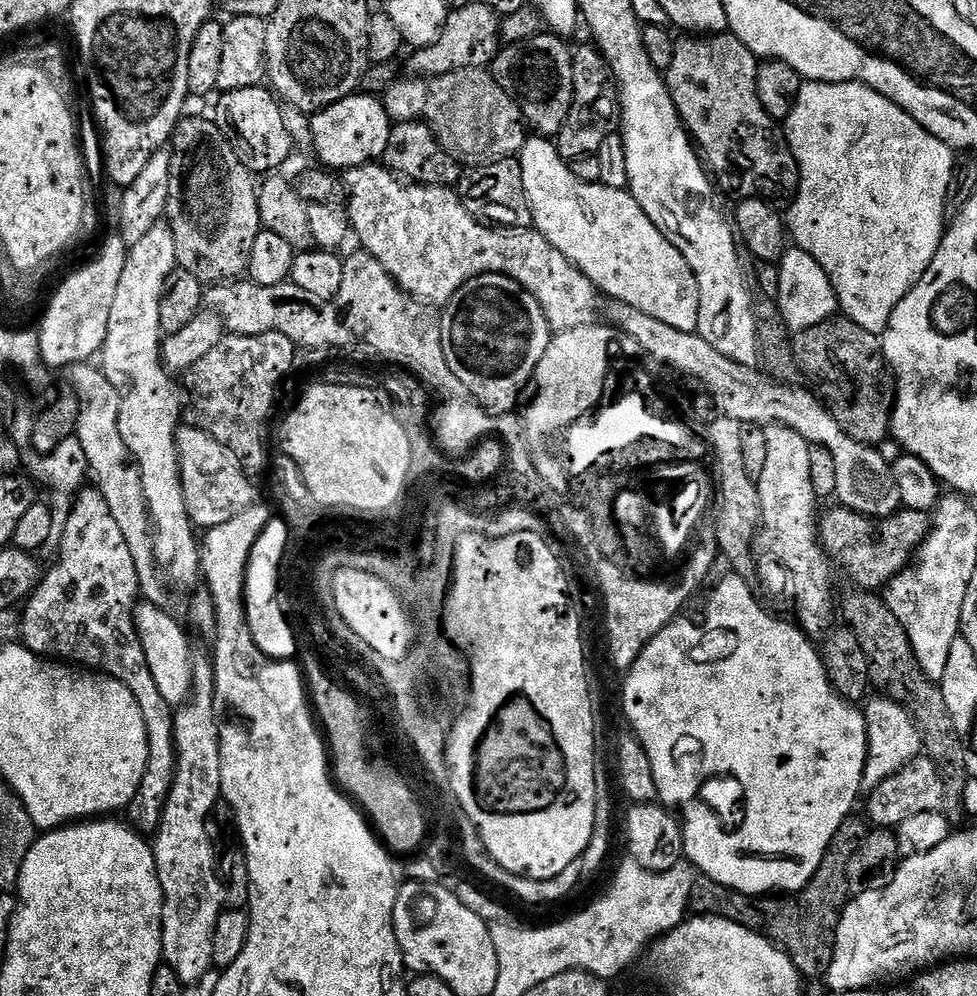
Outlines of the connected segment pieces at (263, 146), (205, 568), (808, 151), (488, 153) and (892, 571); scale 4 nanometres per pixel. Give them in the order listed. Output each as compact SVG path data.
M264 86L225 92L219 98L218 123L224 130L224 136L240 156L241 162L254 174L272 174L283 169L280 167L291 158L294 145L286 130L286 112L281 101Z
M257 502L247 508L238 518L230 518L230 522L222 522L222 526L207 529L202 540L202 576L209 582L209 591L217 612L217 631L232 628L232 620L248 620L244 607L244 578L248 571L248 559L252 547L258 542L262 530L269 520L273 519L271 512L263 502Z
M817 80L804 83L796 99L794 110L786 121L788 145L800 167L800 190L791 201L792 217L787 217L786 223L794 237L795 247L806 250L826 270L836 287L836 296L840 299L841 311L847 319L853 320L862 330L870 330L882 334L887 330L894 310L906 294L926 274L938 246L946 231L944 211L950 208L950 193L954 187L954 177L958 167L957 153L946 142L934 138L920 125L917 120L910 118L906 110L902 110L890 98L878 94L874 89L864 84L823 84Z
M463 68L457 72L431 78L404 78L383 93L382 99L384 109L393 122L419 120L431 124L440 144L452 157L459 160L461 165L483 166L492 164L495 160L516 158L524 148L526 121L522 110L516 105L514 98L510 98L510 94L502 90L502 86L491 71L482 68Z
M835 506L828 513L821 515L818 520L820 529L820 543L824 545L825 552L840 568L853 580L853 585L859 589L880 590L887 585L889 580L894 579L898 573L904 571L913 563L914 557L921 544L928 537L930 520L924 514L912 514L903 520L903 515L897 514L891 518L873 518L863 516L861 512L855 512L843 506Z

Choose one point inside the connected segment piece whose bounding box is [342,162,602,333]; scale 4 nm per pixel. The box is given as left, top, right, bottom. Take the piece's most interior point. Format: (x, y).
(423, 234)

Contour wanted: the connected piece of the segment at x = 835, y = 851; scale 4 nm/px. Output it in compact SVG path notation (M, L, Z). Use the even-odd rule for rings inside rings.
M848 819L844 820L836 831L835 842L828 847L828 852L824 855L824 860L820 863L814 878L795 894L769 894L757 898L720 884L720 892L724 892L728 906L724 910L716 910L716 916L746 926L761 936L770 932L774 934L774 938L780 938L786 946L788 942L784 938L836 938L844 907L850 899L848 890L850 858L854 858L858 846L862 846L864 841L852 838L856 836L848 836Z

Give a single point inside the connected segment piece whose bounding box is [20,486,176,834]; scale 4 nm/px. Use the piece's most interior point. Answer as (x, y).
(83, 612)

